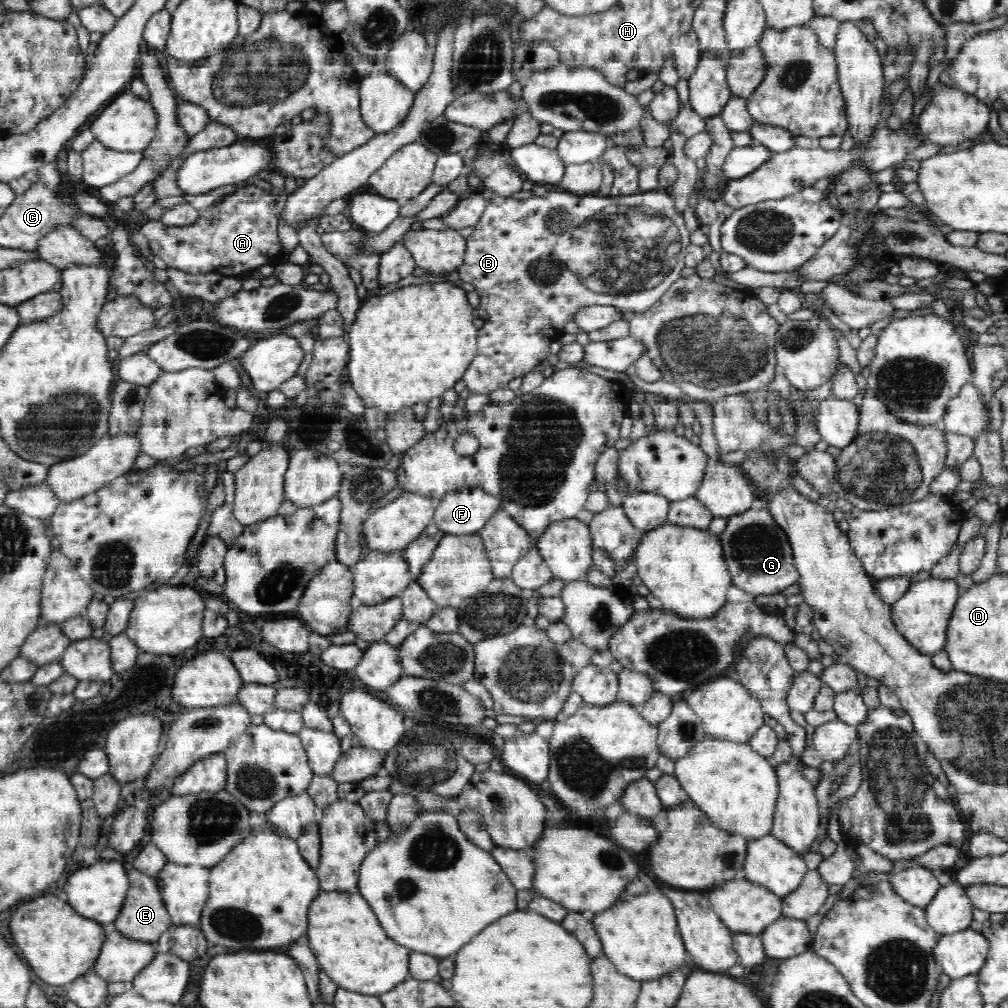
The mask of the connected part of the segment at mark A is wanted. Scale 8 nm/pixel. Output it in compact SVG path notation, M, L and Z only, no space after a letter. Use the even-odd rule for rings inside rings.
M254 185L239 188L221 204L202 211L200 220L190 228L168 228L160 221L145 220L138 229L148 239L153 254L167 267L190 276L221 274L240 277L265 264L280 264L282 254L278 237L278 208L270 191Z

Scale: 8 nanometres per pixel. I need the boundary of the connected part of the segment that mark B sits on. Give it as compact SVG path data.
M490 188L478 190L482 199L486 201L486 209L481 220L476 224L471 235L466 239L466 262L458 270L459 280L470 282L474 285L475 291L480 296L479 306L486 312L486 319L483 320L482 328L477 328L478 354L470 364L470 368L463 375L463 380L467 388L474 394L494 395L494 392L508 388L508 384L514 378L523 378L526 374L538 370L542 364L548 362L552 356L552 344L558 342L566 332L566 326L576 320L578 312L582 308L594 307L598 304L610 304L623 311L634 313L644 312L653 304L656 304L666 291L674 284L682 274L684 265L683 249L691 244L692 230L686 227L684 214L676 208L674 198L665 190L640 191L631 196L603 197L599 194L580 196L568 193L565 190L551 188L546 197L531 197L526 200L516 200L516 198L505 198L496 194Z

